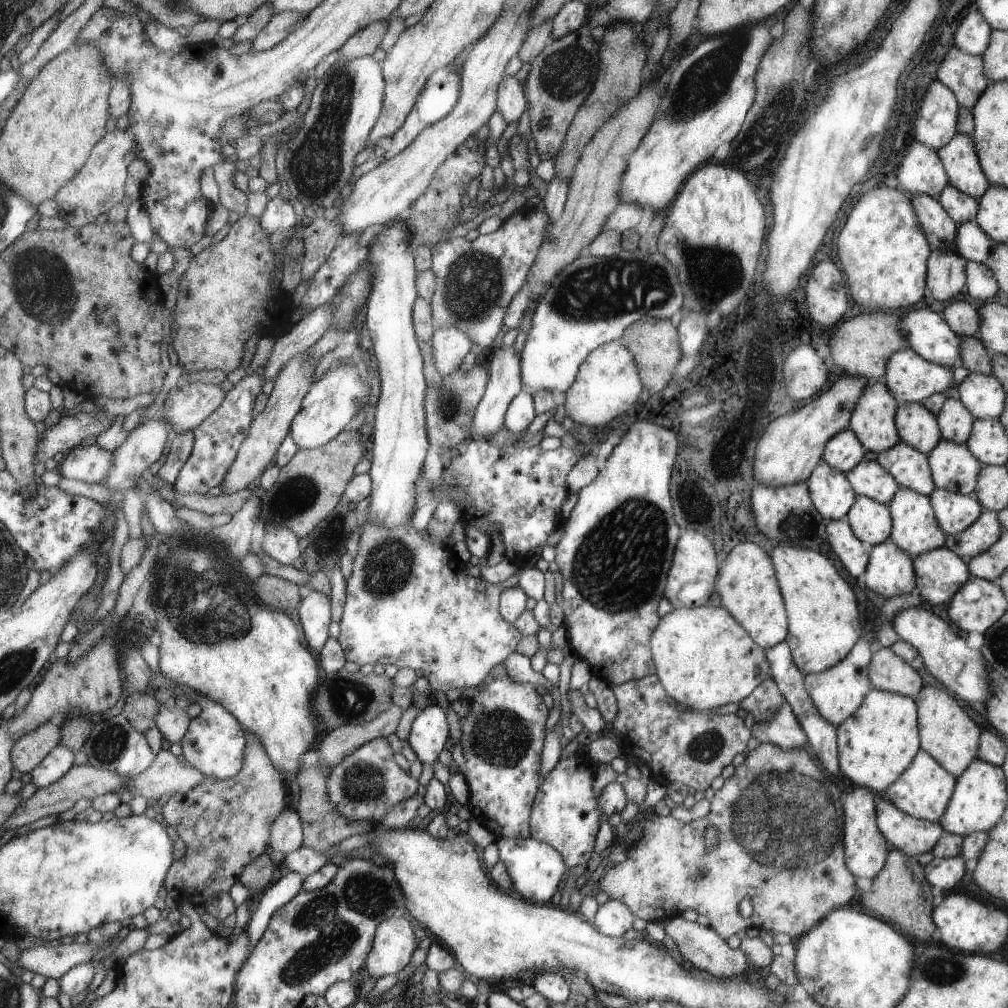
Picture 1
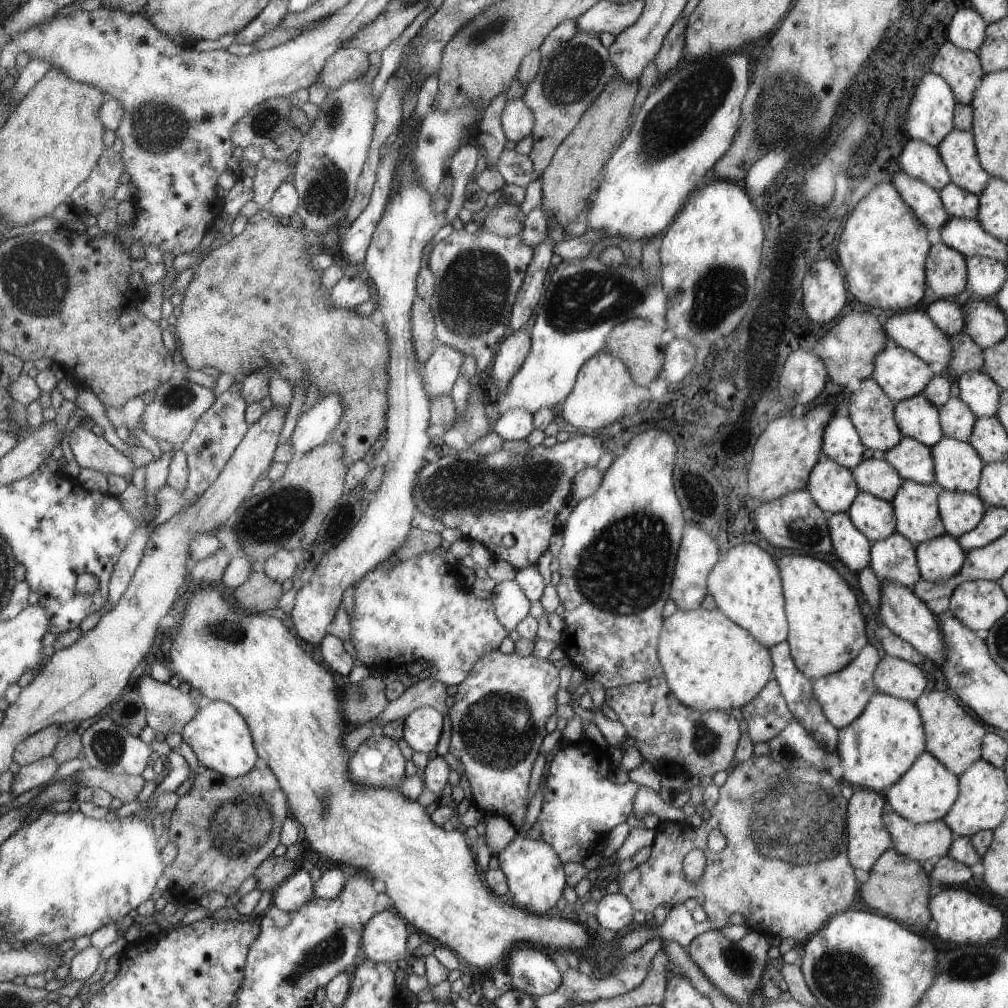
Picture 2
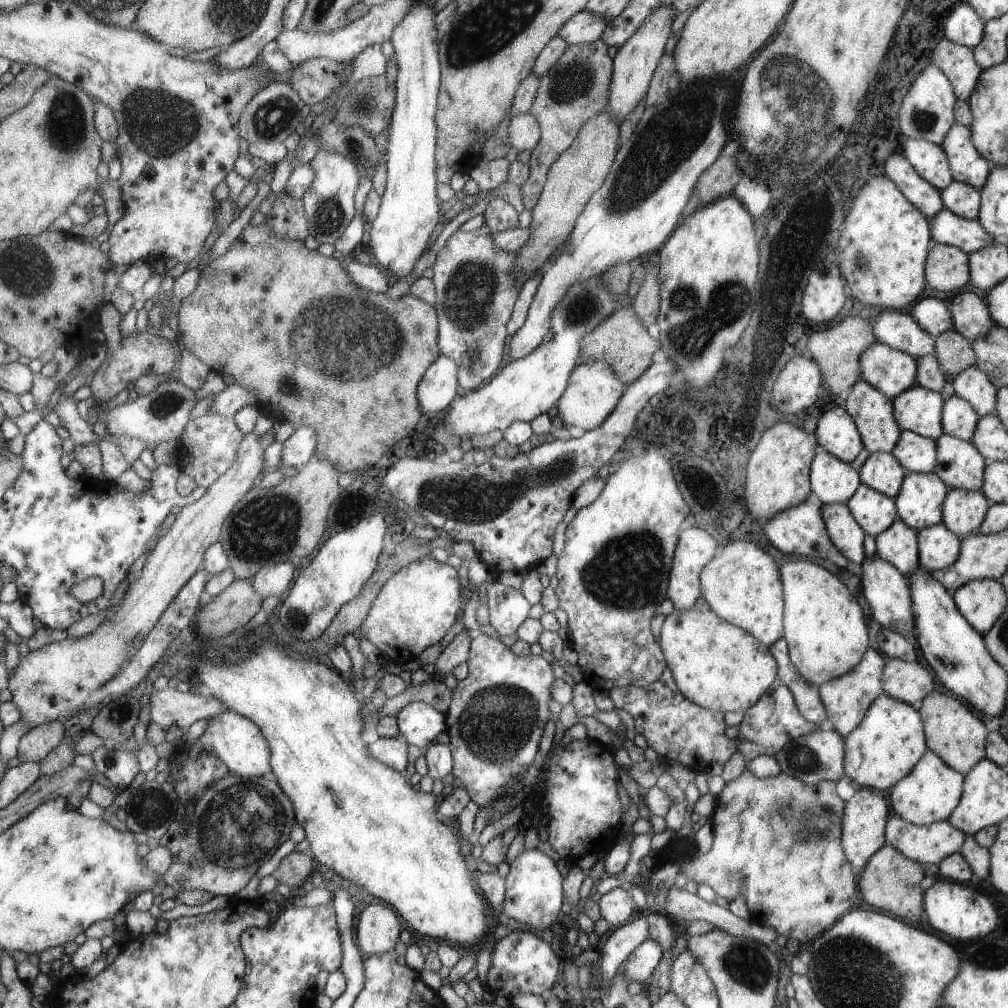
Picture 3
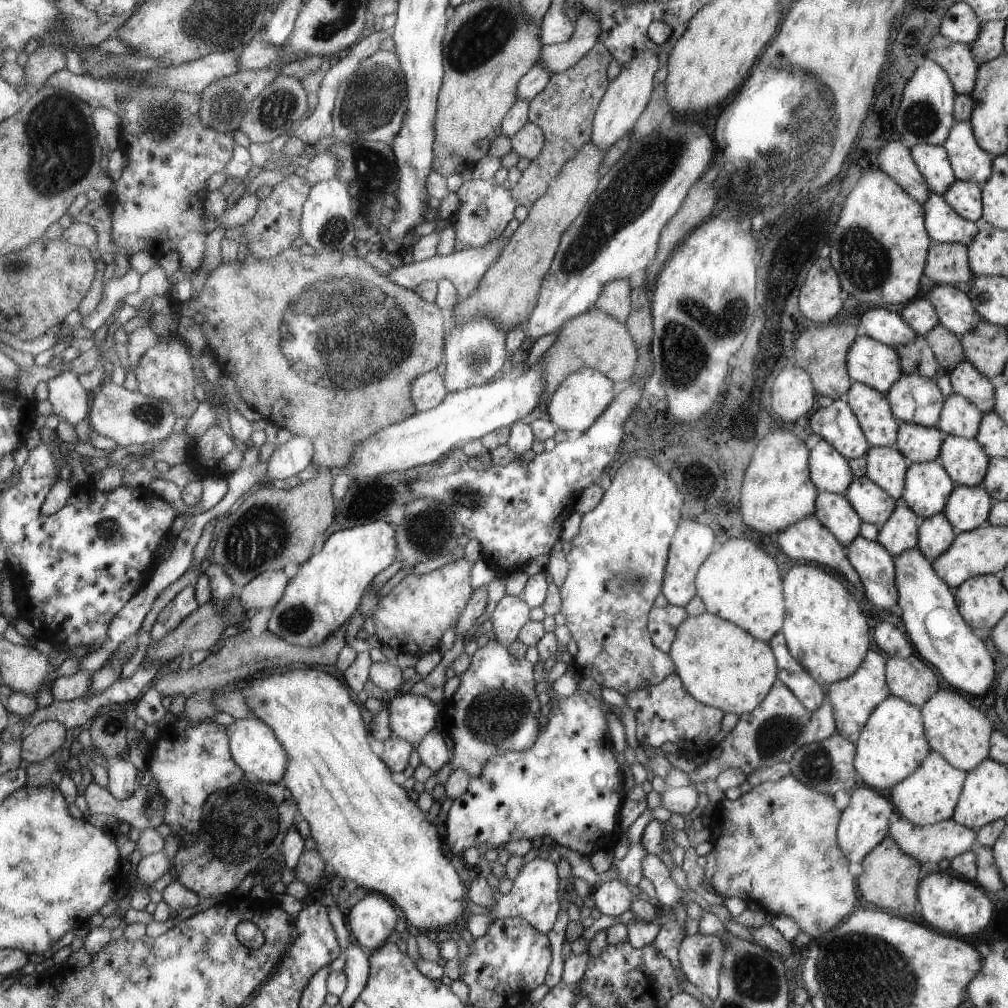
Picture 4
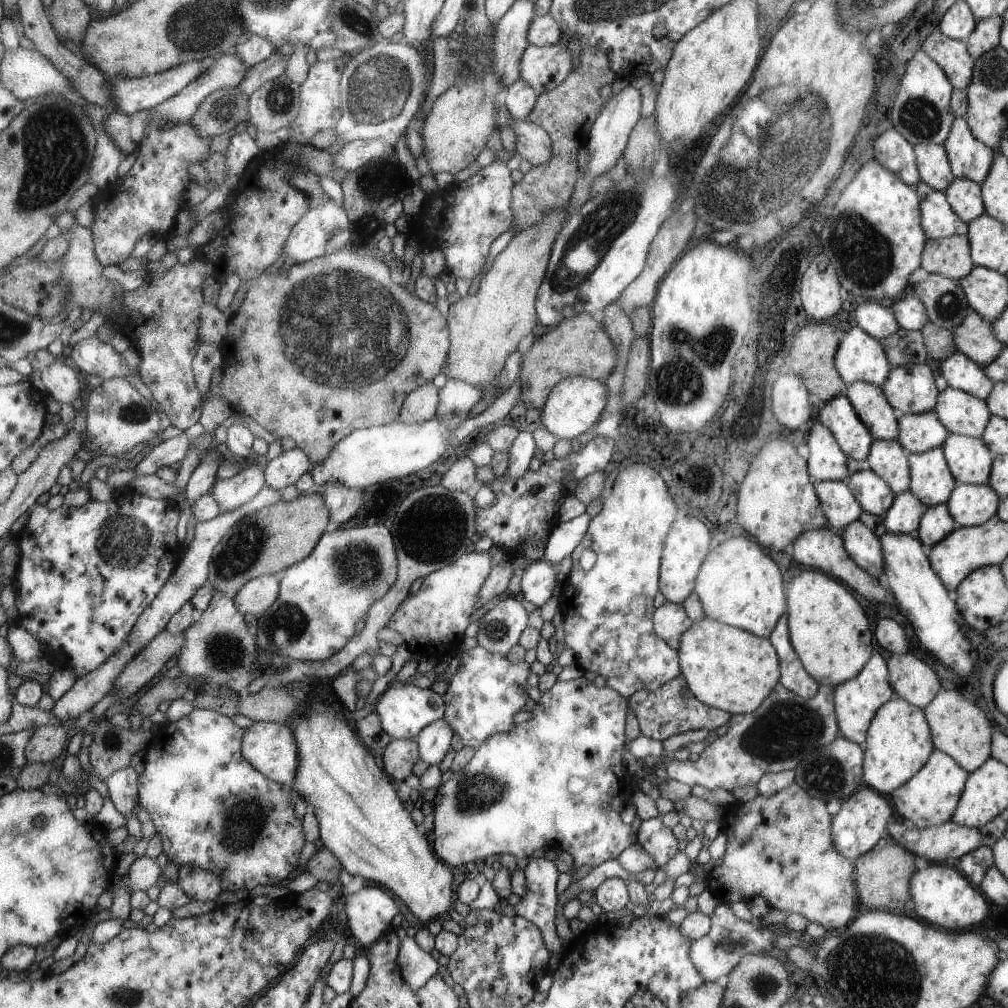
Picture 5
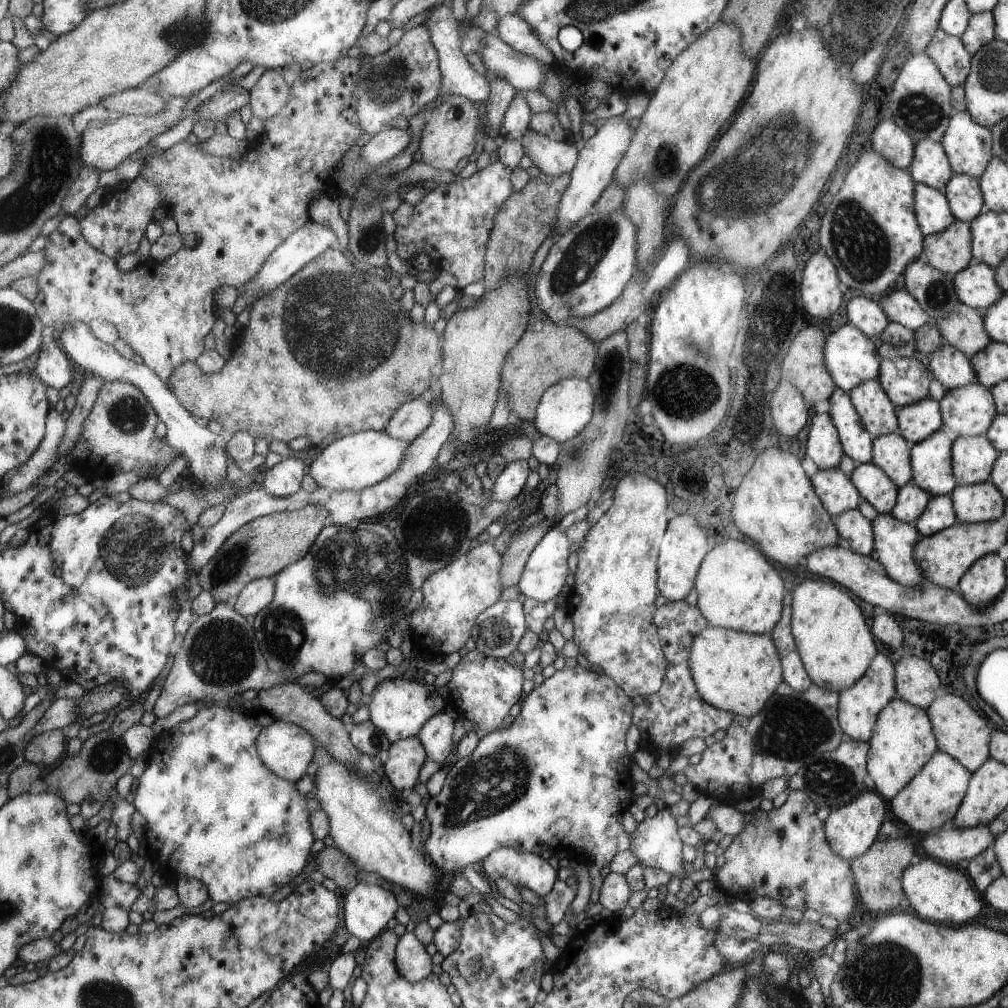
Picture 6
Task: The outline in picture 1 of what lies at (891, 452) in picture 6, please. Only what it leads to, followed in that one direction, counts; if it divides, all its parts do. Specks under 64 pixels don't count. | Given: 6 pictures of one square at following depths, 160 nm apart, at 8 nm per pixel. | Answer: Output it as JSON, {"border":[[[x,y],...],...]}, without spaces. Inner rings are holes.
{"border":[[[859,461],[846,473],[856,496],[866,496],[887,505],[899,488],[896,479],[877,461]]]}

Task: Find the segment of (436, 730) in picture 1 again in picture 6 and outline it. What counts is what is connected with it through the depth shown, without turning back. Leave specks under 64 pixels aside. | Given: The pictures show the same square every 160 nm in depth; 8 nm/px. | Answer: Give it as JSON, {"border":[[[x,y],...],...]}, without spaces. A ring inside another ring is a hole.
{"border":[[[395,676],[380,682],[366,698],[366,703],[368,719],[385,734],[390,743],[417,735],[432,714],[443,711],[443,700],[431,685]]]}

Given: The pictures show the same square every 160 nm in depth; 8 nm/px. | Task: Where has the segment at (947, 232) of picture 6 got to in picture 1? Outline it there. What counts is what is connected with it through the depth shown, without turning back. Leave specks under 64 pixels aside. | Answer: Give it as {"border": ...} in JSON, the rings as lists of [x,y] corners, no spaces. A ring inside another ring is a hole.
{"border":[[[930,249],[927,256],[927,288],[935,300],[943,302],[963,291],[966,285],[965,261],[953,251]]]}

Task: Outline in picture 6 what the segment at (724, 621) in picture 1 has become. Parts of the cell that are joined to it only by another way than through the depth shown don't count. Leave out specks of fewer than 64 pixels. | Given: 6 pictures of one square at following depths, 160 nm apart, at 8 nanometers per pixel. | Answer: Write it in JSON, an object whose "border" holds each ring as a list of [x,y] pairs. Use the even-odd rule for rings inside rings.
{"border":[[[707,625],[692,638],[689,670],[700,697],[711,706],[734,715],[752,717],[783,680],[780,655],[771,635],[758,635]]]}

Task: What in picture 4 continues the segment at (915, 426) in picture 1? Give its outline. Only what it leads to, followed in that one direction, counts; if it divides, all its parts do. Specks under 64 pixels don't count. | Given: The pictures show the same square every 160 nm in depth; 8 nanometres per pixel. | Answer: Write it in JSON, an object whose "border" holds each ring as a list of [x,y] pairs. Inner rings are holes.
{"border":[[[902,374],[887,393],[888,404],[899,422],[933,428],[940,418],[944,398],[935,382],[919,374]]]}

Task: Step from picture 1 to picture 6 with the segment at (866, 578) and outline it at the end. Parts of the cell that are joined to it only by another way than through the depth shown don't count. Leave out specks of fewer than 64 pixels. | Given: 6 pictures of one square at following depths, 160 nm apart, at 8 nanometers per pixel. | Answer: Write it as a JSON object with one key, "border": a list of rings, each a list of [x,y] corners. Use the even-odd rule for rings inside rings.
{"border":[[[909,483],[899,488],[896,496],[896,506],[891,510],[892,515],[898,520],[913,523],[931,500],[931,496],[916,483]]]}

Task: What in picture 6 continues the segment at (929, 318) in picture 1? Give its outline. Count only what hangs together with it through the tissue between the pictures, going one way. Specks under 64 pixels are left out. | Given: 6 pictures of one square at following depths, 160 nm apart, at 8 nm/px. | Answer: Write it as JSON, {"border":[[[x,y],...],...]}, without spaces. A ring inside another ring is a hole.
{"border":[[[865,296],[851,297],[845,310],[848,322],[869,338],[876,338],[889,322],[885,313],[878,307],[878,302],[873,302]]]}

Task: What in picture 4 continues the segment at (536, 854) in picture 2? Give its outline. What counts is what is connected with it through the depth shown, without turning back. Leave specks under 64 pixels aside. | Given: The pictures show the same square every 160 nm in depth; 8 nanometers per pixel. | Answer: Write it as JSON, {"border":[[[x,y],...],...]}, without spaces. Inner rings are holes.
{"border":[[[533,858],[519,870],[519,874],[511,880],[511,883],[511,890],[507,894],[503,894],[497,900],[497,904],[493,904],[488,911],[474,910],[474,915],[467,920],[466,928],[473,939],[485,934],[487,922],[507,917],[524,919],[531,927],[543,934],[551,930],[551,926],[555,922],[555,914],[559,910],[556,864],[549,859]]]}

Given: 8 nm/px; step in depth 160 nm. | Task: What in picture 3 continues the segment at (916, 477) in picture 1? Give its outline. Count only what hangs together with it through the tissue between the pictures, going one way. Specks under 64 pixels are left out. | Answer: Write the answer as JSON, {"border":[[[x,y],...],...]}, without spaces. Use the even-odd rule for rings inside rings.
{"border":[[[901,431],[900,441],[896,442],[891,454],[896,457],[897,462],[900,462],[900,465],[907,472],[928,473],[936,466],[936,441],[932,438],[915,434],[913,431]]]}

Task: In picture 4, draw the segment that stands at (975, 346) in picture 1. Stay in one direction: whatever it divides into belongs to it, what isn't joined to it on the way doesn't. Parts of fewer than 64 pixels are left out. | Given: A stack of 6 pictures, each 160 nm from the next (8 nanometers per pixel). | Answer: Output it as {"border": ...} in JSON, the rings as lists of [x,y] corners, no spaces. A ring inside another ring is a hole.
{"border":[[[937,325],[923,336],[931,350],[939,368],[946,372],[953,369],[961,360],[965,360],[965,352],[959,337],[946,330],[943,326]]]}

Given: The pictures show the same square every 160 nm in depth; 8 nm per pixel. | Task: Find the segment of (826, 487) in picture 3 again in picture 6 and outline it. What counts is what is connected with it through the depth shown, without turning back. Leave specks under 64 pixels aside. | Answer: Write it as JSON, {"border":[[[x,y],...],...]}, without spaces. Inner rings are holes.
{"border":[[[815,413],[811,417],[805,448],[804,456],[808,456],[818,469],[831,469],[838,466],[843,447],[829,413]]]}

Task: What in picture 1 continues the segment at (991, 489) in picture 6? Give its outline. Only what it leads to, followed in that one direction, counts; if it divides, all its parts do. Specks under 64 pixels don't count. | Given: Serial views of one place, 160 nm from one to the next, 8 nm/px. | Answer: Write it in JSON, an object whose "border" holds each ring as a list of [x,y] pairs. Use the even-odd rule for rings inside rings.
{"border":[[[935,488],[928,497],[935,511],[936,521],[945,536],[967,529],[980,517],[982,511],[974,495],[962,495]]]}

